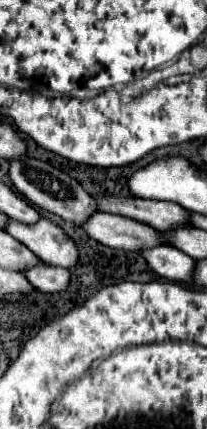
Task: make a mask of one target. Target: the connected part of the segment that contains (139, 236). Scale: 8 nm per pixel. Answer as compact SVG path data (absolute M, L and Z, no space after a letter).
M93 213L87 217L81 229L97 243L103 243L111 249L139 251L163 243L159 233L149 225L113 213Z

